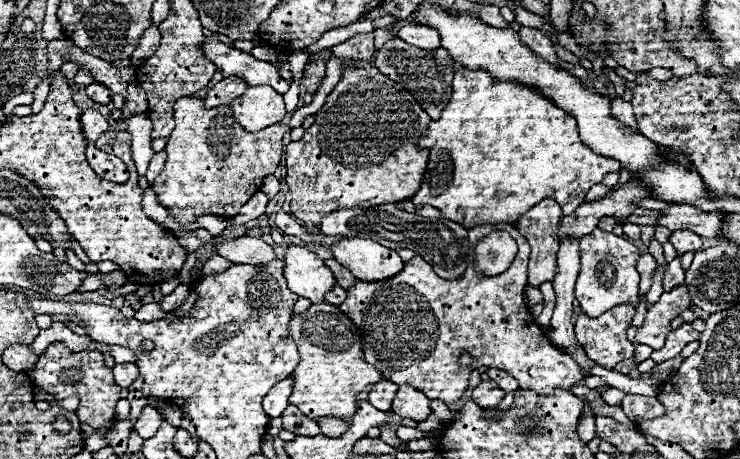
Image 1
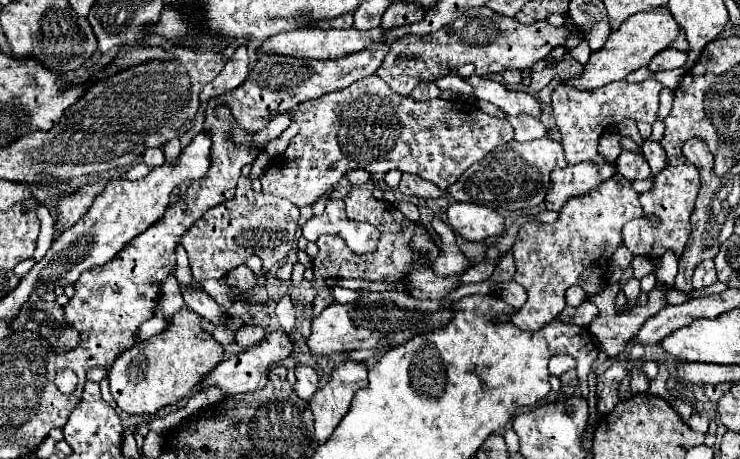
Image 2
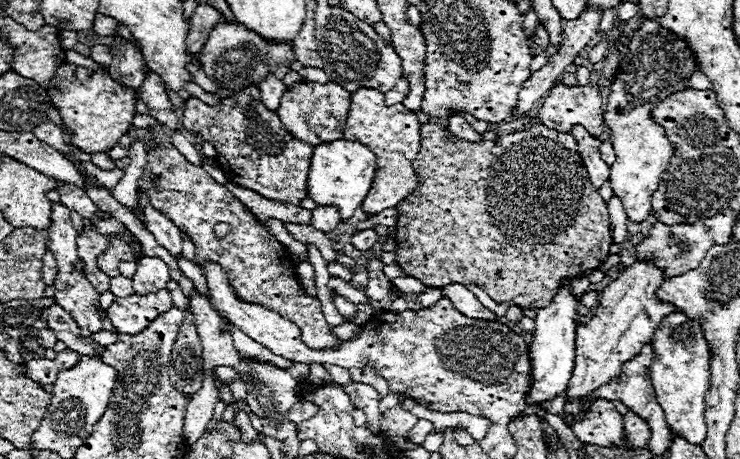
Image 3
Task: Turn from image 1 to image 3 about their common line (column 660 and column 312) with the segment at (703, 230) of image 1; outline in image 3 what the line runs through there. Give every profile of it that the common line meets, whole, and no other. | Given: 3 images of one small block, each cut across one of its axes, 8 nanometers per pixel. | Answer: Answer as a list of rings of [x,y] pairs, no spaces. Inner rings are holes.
[[[318,206],[312,210],[312,220],[310,224],[316,228],[316,230],[322,230],[322,232],[332,232],[338,224],[340,224],[340,214],[338,210],[334,210],[332,206]]]

